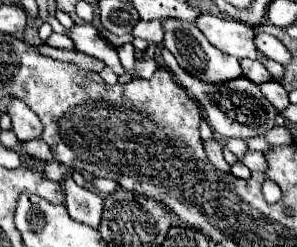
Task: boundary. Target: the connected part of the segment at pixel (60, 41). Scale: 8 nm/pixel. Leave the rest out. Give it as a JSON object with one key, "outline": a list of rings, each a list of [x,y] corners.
{"outline":[[[53,33],[53,35],[49,37],[47,45],[59,47],[59,49],[73,49],[73,41],[71,41],[67,35],[61,35],[61,33]]]}

